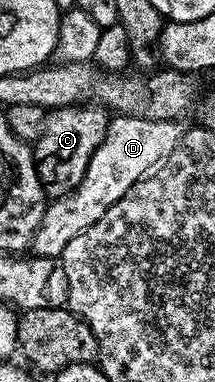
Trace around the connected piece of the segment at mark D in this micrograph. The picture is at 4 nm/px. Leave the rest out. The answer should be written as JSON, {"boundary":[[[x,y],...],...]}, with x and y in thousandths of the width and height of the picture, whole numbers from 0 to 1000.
{"boundary":[[[535,301],[498,325],[493,359],[470,369],[470,380],[451,380],[414,421],[414,442],[395,442],[377,484],[358,484],[358,495],[340,495],[312,510],[223,529],[140,654],[181,673],[288,670],[302,641],[321,641],[340,620],[395,610],[414,589],[470,579],[502,547],[544,526],[563,526],[563,516],[581,516],[581,505],[600,505],[600,495],[619,495],[628,479],[679,469],[758,419],[786,414],[856,348],[856,335],[828,332],[833,327],[809,312],[642,312],[614,301]]]}

